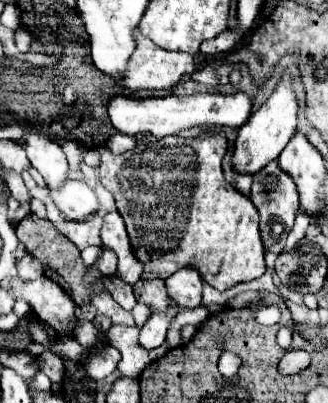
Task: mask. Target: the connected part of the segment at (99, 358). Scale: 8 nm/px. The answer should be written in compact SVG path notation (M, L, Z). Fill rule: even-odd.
M107 347L107 351L89 355L89 359L85 361L85 373L87 373L89 379L101 381L101 379L105 379L109 373L115 371L119 359L121 359L121 353L119 353L115 347Z

